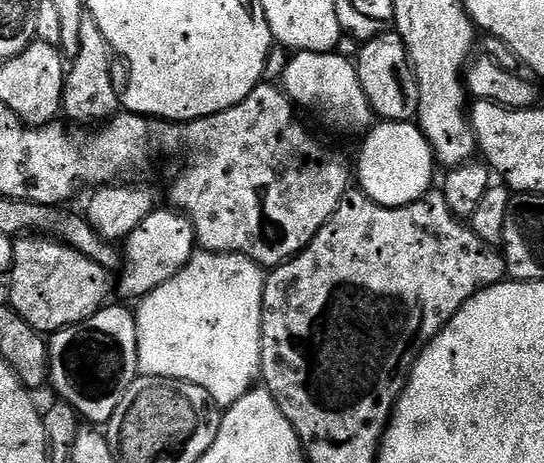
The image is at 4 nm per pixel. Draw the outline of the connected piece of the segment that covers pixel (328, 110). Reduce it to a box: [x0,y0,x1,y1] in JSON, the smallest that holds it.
[280,51,372,132]

